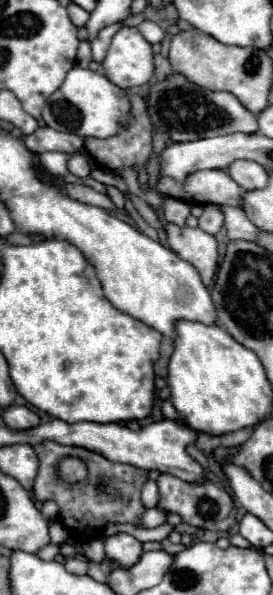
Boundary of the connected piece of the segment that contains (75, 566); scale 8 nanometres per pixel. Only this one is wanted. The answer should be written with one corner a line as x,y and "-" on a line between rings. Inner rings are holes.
75,558
65,561
66,570
76,575
87,574
88,567
89,567
89,560
86,559

